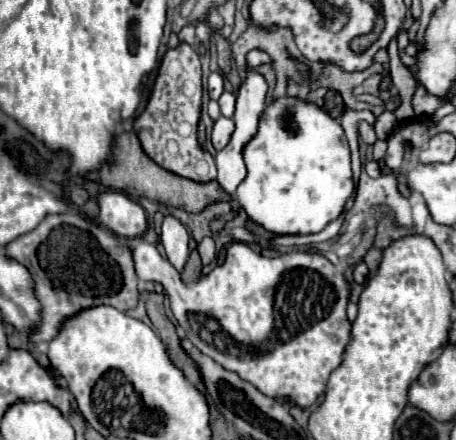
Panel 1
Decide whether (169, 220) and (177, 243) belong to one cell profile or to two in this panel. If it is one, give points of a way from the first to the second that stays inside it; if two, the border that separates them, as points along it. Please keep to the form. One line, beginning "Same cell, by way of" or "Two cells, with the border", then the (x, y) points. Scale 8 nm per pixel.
Same cell, by way of (171, 232)

